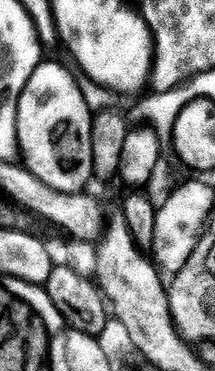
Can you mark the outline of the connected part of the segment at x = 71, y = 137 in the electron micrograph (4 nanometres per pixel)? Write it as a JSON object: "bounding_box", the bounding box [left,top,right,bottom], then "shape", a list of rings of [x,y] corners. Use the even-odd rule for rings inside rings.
{"bounding_box":[16,62,93,193],"shape":[[[42,62],[34,70],[26,90],[22,90],[18,102],[18,122],[16,137],[20,143],[18,152],[23,167],[34,174],[46,186],[59,192],[83,193],[88,183],[93,183],[92,174],[92,118],[93,109],[88,109],[88,100],[80,89],[80,84],[60,64]]]}

